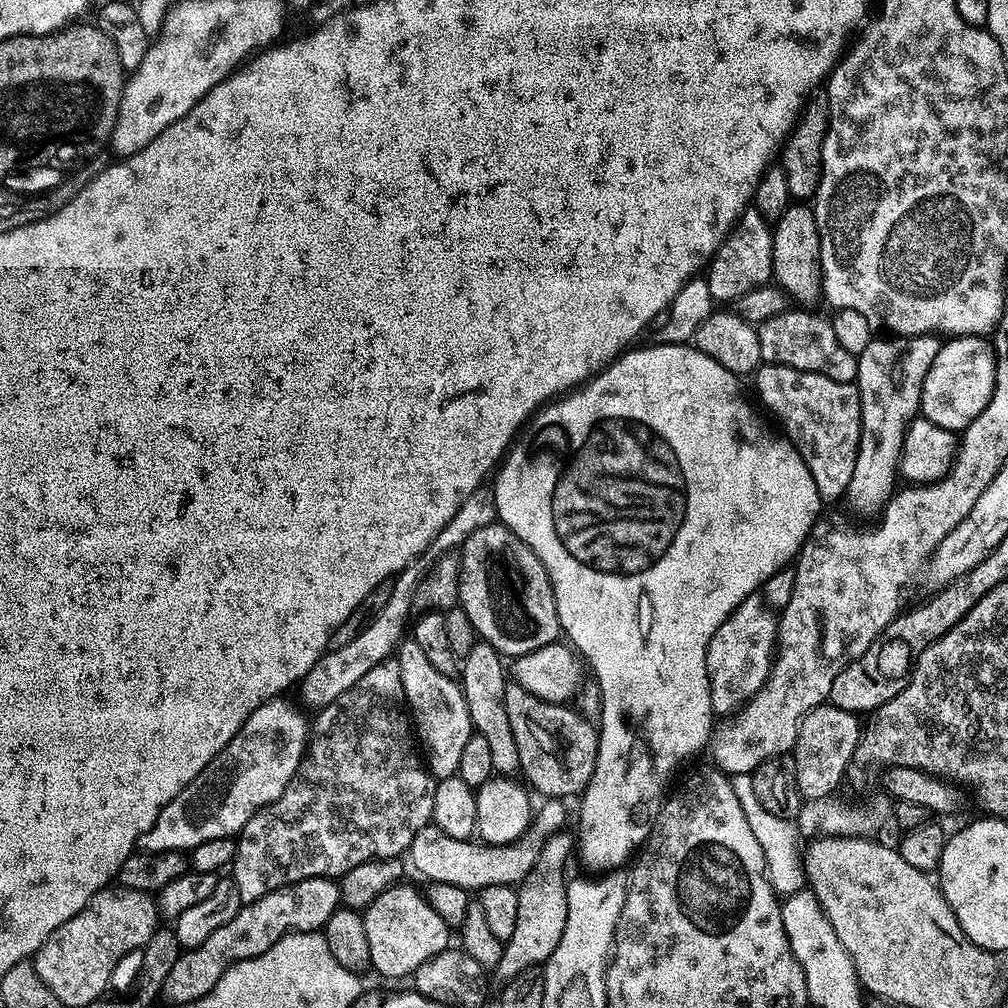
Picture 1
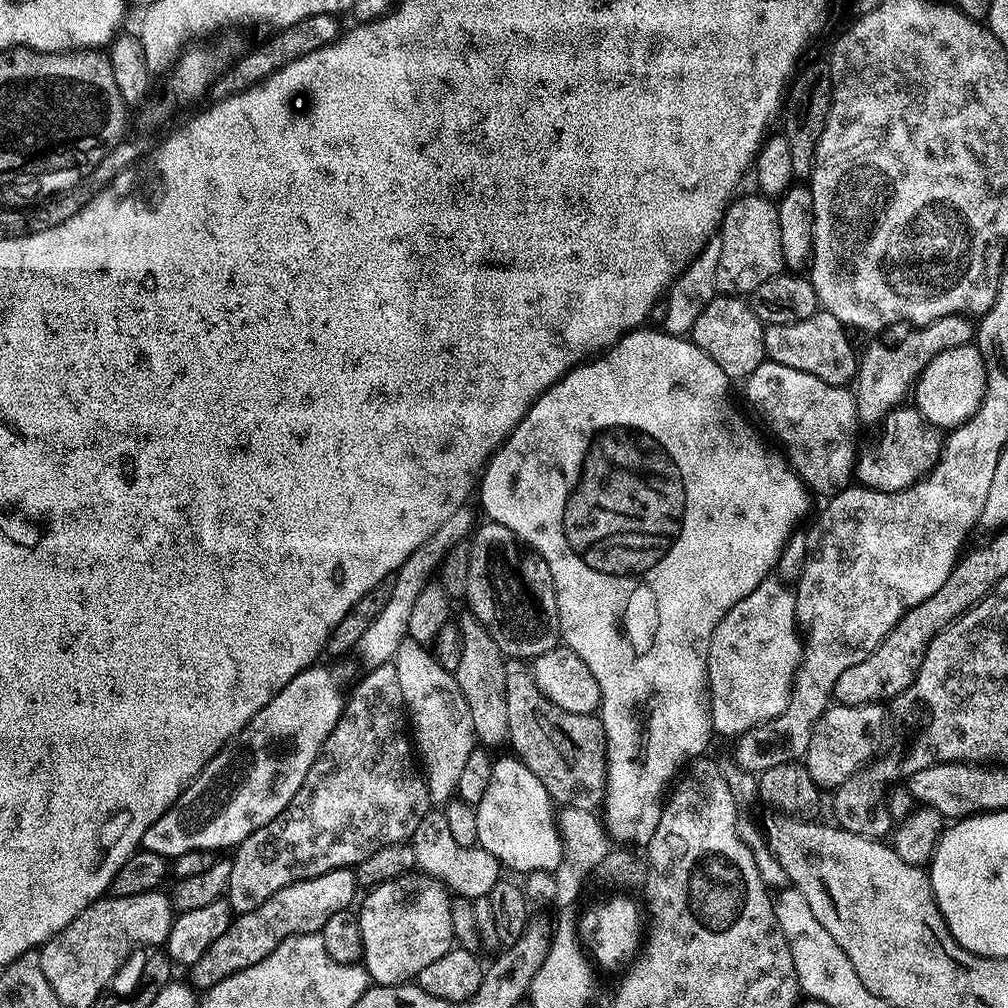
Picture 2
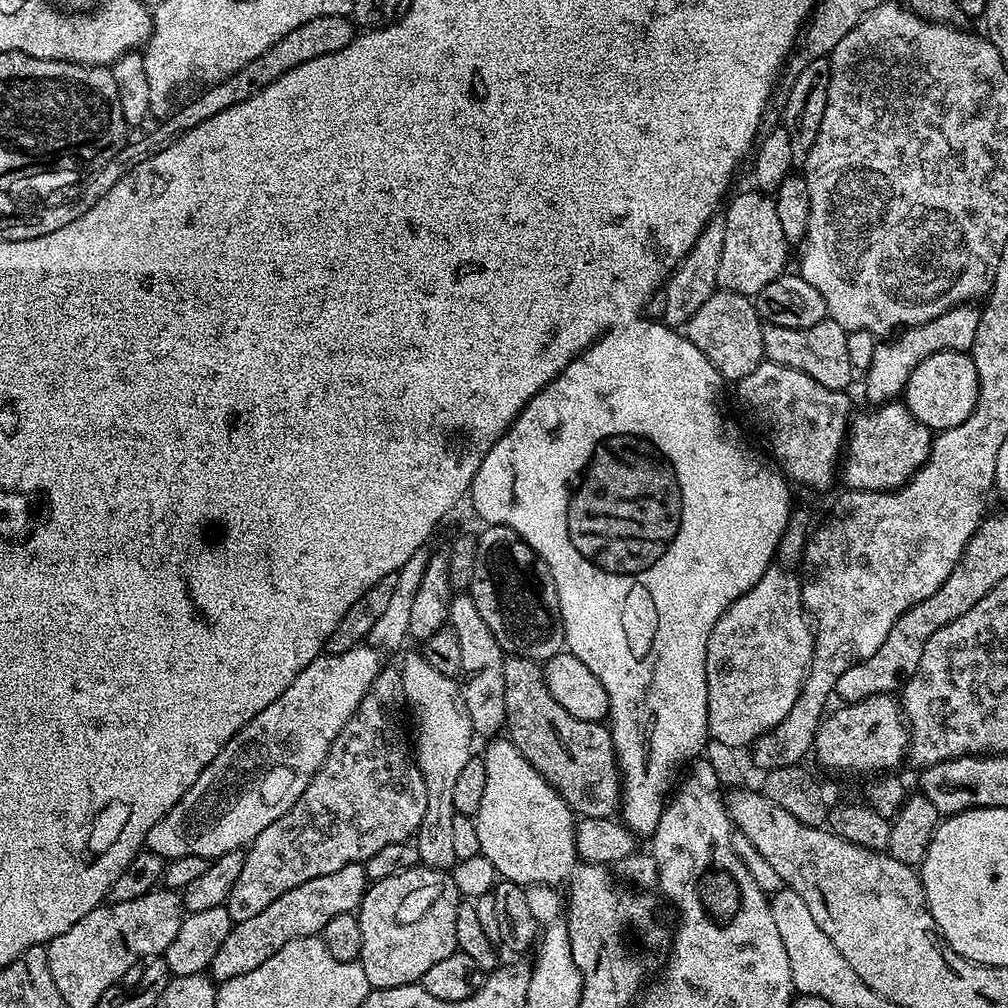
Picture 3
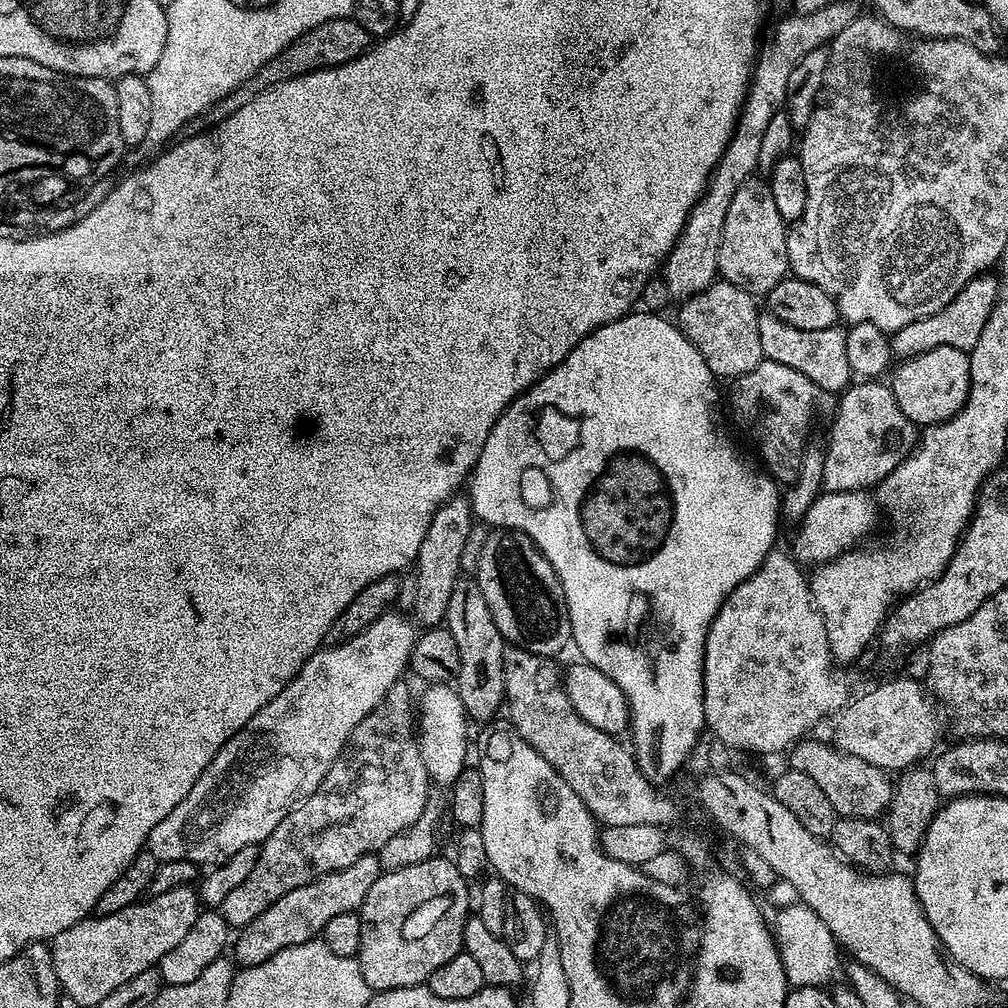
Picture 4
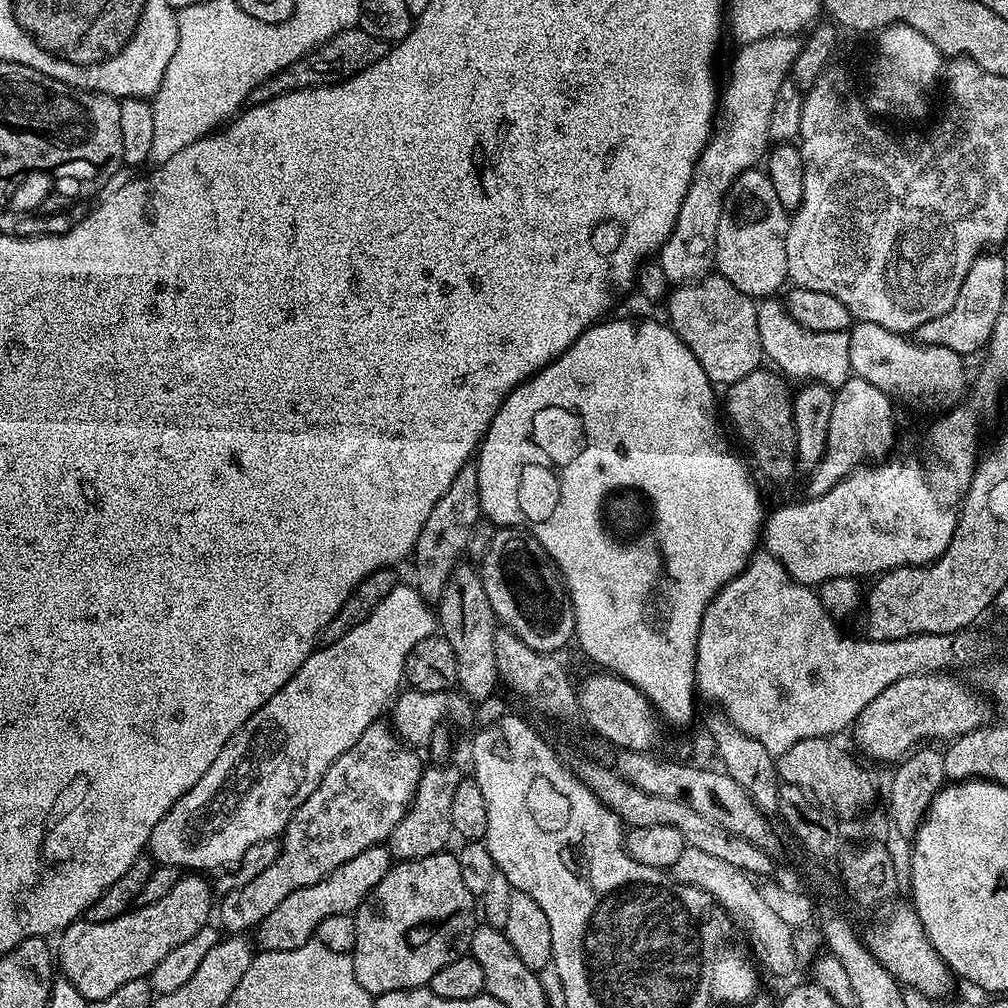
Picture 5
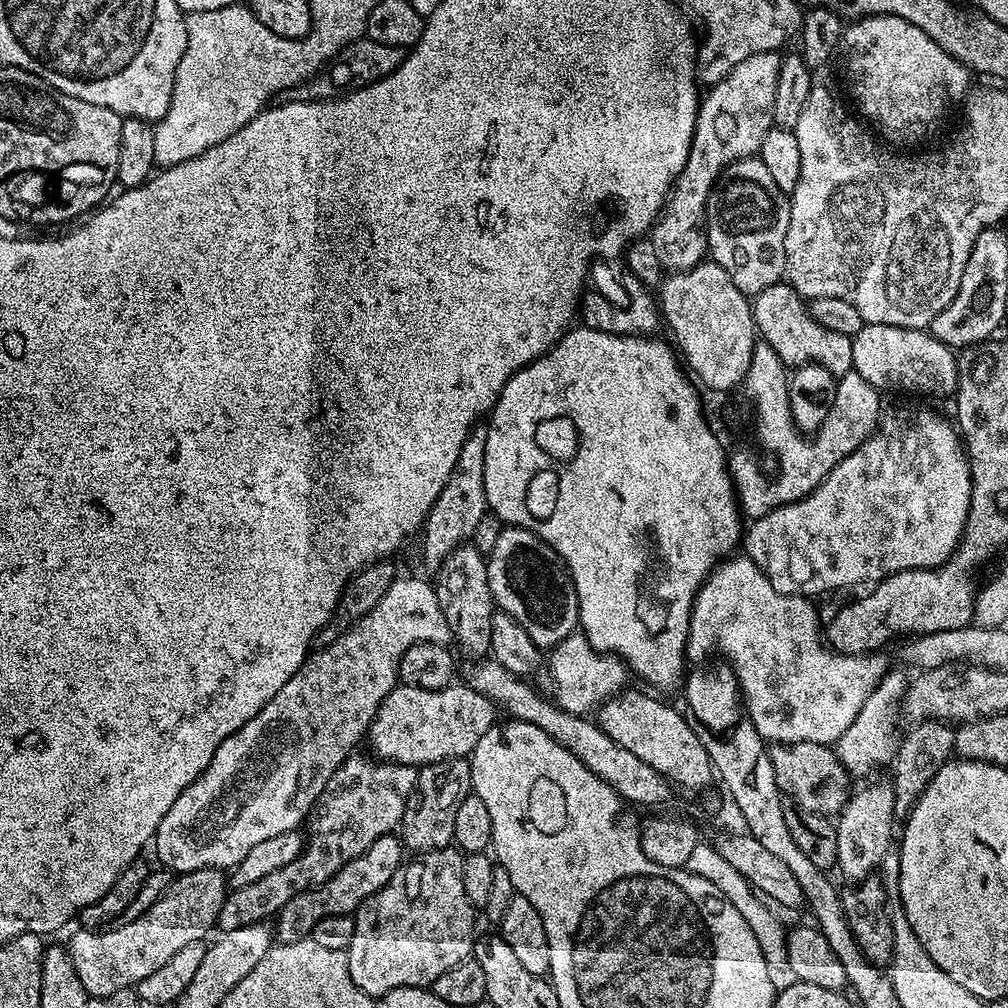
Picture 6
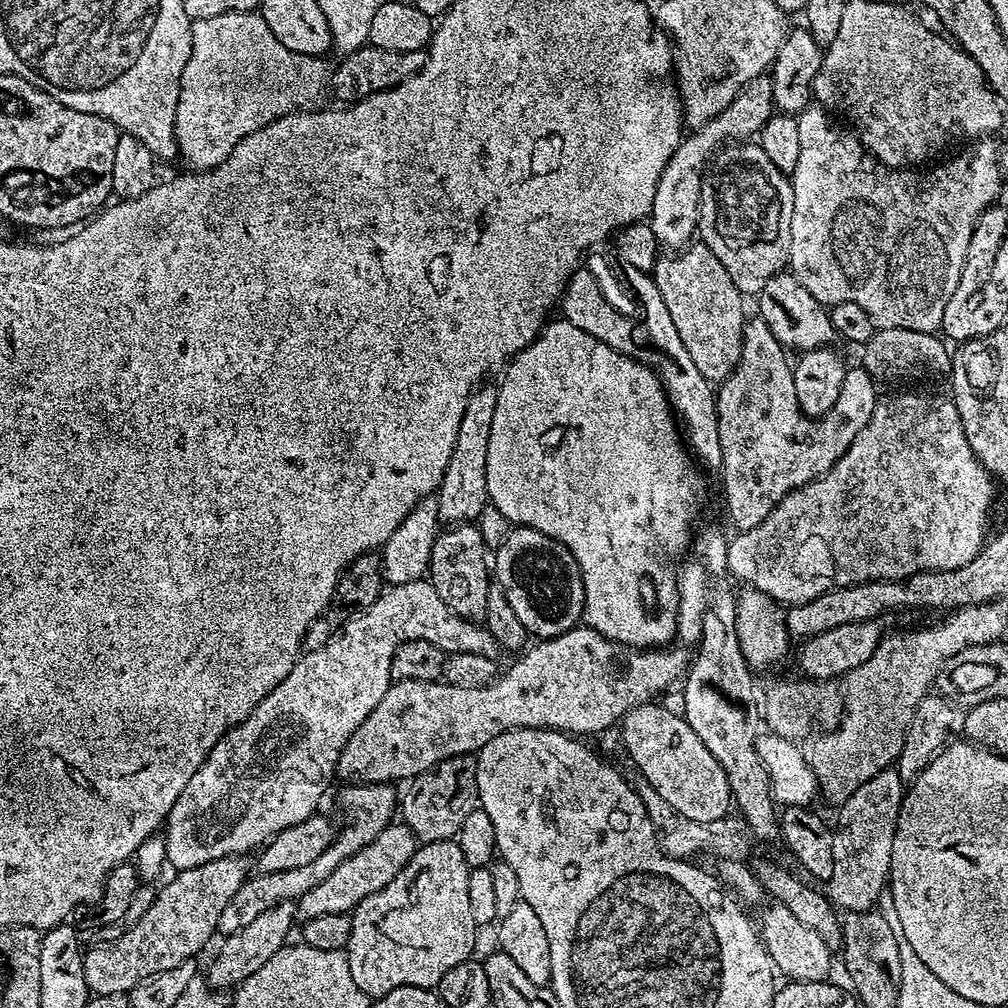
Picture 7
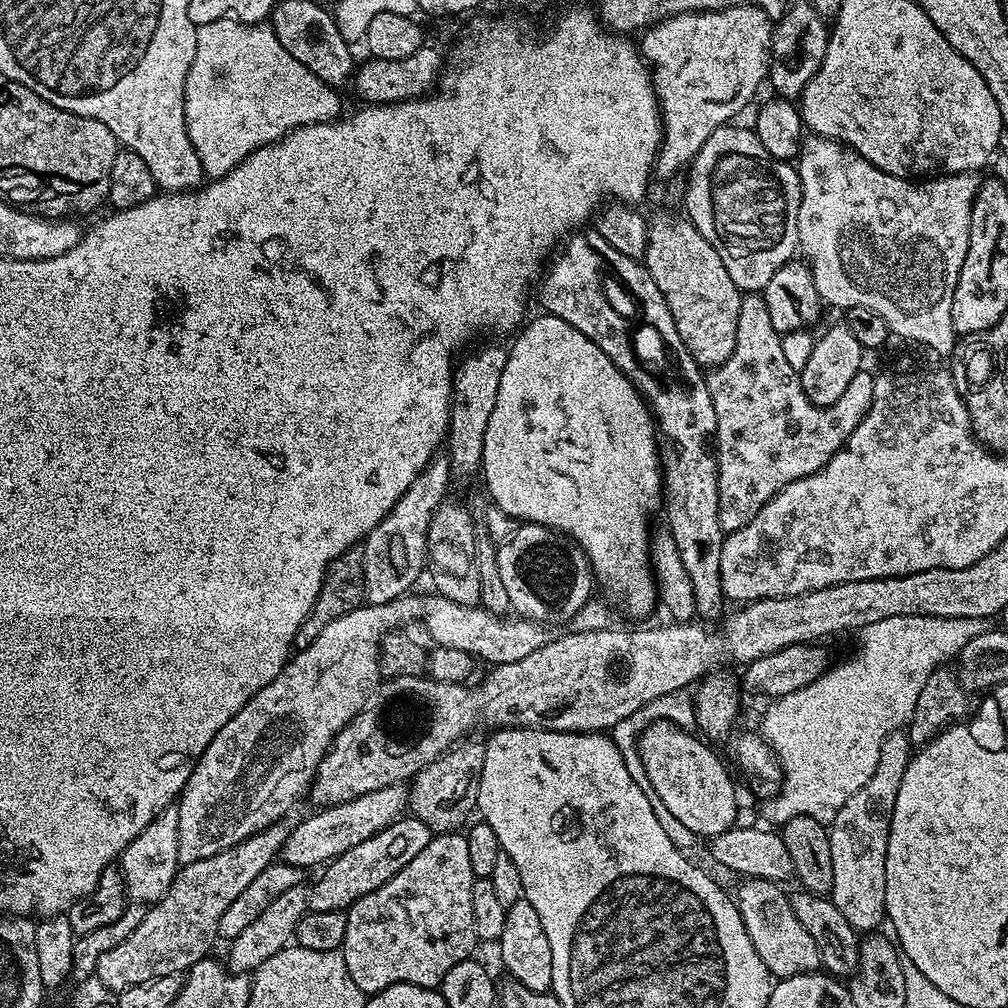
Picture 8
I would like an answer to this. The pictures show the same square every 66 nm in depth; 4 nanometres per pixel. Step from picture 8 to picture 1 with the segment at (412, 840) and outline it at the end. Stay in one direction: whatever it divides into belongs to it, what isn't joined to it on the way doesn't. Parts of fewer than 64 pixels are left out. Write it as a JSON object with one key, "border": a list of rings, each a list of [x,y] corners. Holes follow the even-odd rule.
{"border":[[[315,876],[279,888],[252,904],[243,905],[226,926],[220,926],[202,942],[202,946],[181,951],[178,962],[174,962],[174,970],[164,983],[163,995],[169,996],[174,1003],[187,1006],[198,998],[210,994],[214,986],[218,986],[218,978],[226,974],[232,966],[243,960],[258,958],[258,954],[266,954],[282,937],[289,932],[314,932],[323,929],[330,914],[341,907],[340,885],[335,879],[326,876]]]}

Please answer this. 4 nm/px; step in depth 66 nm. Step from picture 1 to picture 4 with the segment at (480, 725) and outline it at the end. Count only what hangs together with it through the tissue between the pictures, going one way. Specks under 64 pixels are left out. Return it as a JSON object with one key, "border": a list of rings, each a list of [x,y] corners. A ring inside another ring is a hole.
{"border":[[[461,578],[456,581],[454,594],[450,594],[450,606],[446,606],[446,627],[450,634],[454,634],[454,642],[458,645],[460,669],[454,681],[454,689],[465,707],[467,719],[472,722],[491,721],[495,717],[492,715],[499,708],[501,711],[506,704],[502,674],[506,641],[498,626],[494,626],[494,618],[490,618],[490,606],[486,606],[486,598],[482,598],[482,590],[475,579]]]}

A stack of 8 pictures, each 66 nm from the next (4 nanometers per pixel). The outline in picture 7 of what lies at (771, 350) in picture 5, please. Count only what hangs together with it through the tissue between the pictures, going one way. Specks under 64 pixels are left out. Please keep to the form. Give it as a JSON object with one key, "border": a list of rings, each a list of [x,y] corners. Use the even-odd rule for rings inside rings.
{"border":[[[785,270],[770,278],[770,282],[766,282],[766,286],[762,286],[758,293],[758,300],[759,319],[764,320],[766,326],[770,326],[770,334],[774,334],[774,338],[785,350],[797,348],[797,353],[803,354],[837,343],[838,335],[831,324],[829,309],[820,304],[818,298],[810,294],[810,290],[806,290],[806,286],[802,286],[802,282],[798,282],[798,278],[791,271]]]}

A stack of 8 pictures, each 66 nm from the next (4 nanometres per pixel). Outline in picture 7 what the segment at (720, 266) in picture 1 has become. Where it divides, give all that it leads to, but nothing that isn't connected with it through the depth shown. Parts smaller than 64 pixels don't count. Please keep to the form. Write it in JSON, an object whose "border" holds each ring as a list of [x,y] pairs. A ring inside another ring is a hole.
{"border":[[[733,142],[712,157],[700,186],[699,239],[726,266],[726,274],[742,294],[760,293],[788,264],[790,218],[794,218],[791,179],[766,158],[759,143]]]}

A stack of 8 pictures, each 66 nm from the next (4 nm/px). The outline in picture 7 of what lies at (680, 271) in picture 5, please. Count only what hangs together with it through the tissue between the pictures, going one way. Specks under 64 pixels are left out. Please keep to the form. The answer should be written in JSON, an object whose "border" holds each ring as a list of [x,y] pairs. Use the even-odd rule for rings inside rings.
{"border":[[[767,75],[759,76],[749,82],[744,89],[710,122],[691,131],[681,139],[674,150],[670,162],[666,162],[666,170],[662,170],[662,178],[658,178],[655,188],[654,202],[648,215],[648,223],[656,236],[659,245],[666,250],[676,252],[691,243],[699,227],[701,186],[704,174],[712,157],[721,148],[733,143],[744,142],[755,137],[762,126],[774,114],[772,102],[772,82]]]}

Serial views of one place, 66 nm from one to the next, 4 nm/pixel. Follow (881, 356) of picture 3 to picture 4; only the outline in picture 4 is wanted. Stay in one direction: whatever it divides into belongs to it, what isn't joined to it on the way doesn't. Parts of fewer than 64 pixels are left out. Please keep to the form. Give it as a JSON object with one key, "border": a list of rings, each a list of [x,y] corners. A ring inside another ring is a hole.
{"border":[[[995,275],[975,276],[969,284],[962,286],[962,290],[958,290],[955,298],[942,310],[926,318],[918,318],[918,322],[910,322],[910,326],[902,326],[897,332],[891,333],[890,352],[900,356],[896,358],[917,356],[938,346],[954,346],[954,350],[971,352],[983,328],[986,327],[986,318],[990,318],[990,310],[994,310],[999,285],[1000,281]]]}

